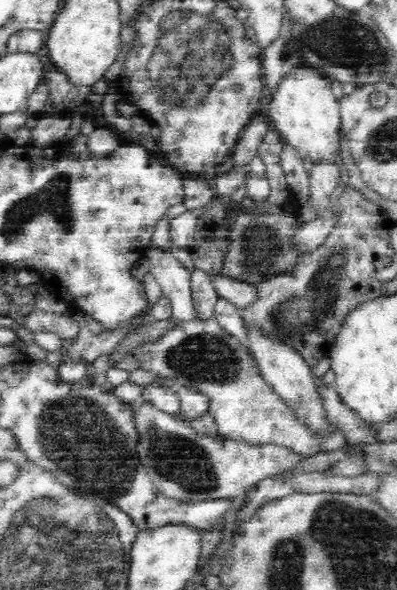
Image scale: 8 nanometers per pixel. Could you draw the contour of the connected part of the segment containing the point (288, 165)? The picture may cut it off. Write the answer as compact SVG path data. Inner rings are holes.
M285 143L280 164L294 193L305 199L309 196L310 183L303 161L302 154L293 145Z

